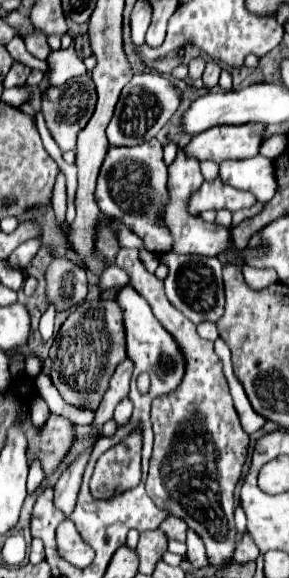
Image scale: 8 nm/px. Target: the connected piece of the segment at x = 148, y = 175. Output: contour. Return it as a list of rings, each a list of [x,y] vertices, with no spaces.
[[[150,139],[150,143],[146,141],[138,147],[108,147],[94,193],[100,211],[122,221],[154,253],[170,251],[172,245],[172,237],[168,237],[168,229],[164,227],[160,217],[168,201],[166,179],[168,169],[162,161],[162,145],[156,139]]]

